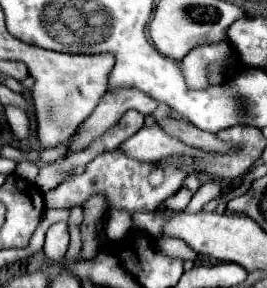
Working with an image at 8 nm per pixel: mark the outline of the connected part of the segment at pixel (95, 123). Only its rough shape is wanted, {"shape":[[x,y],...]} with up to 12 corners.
{"shape":[[136,88],[106,92],[80,124],[68,156],[116,126],[126,110],[148,116],[156,100]]}

